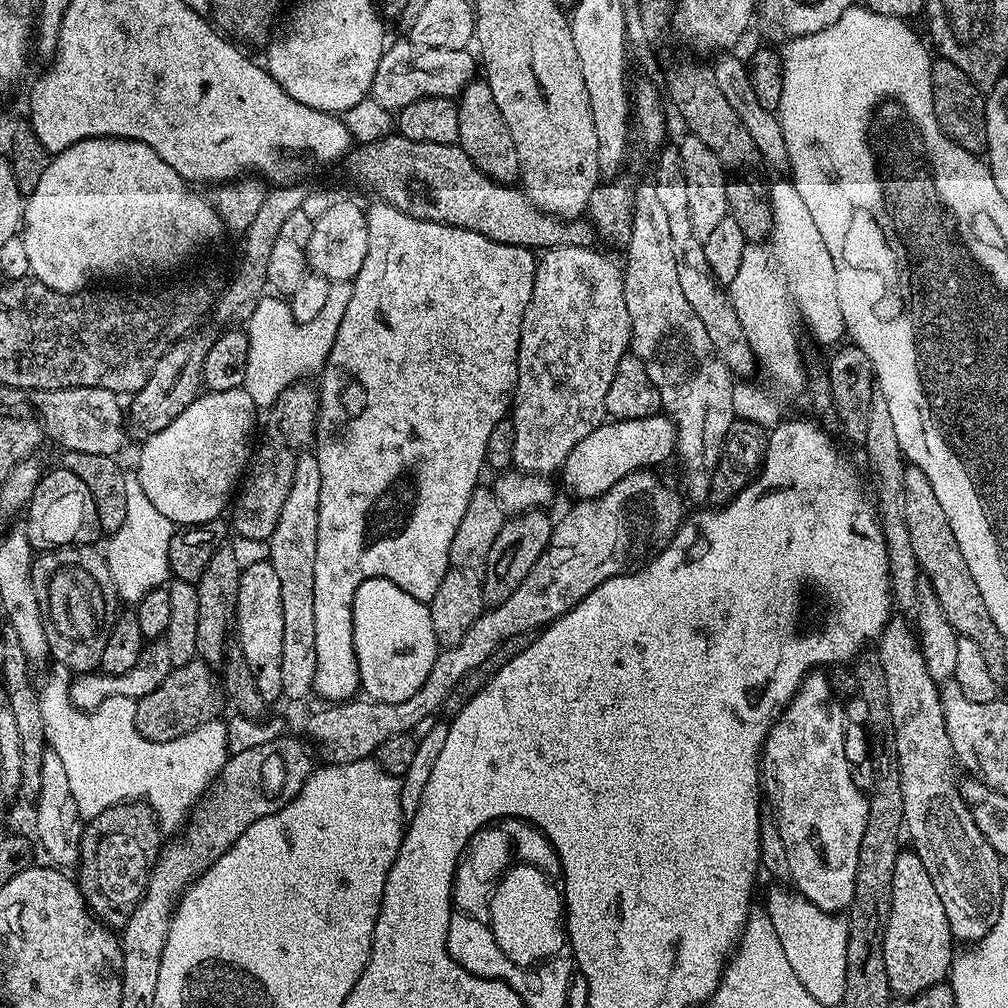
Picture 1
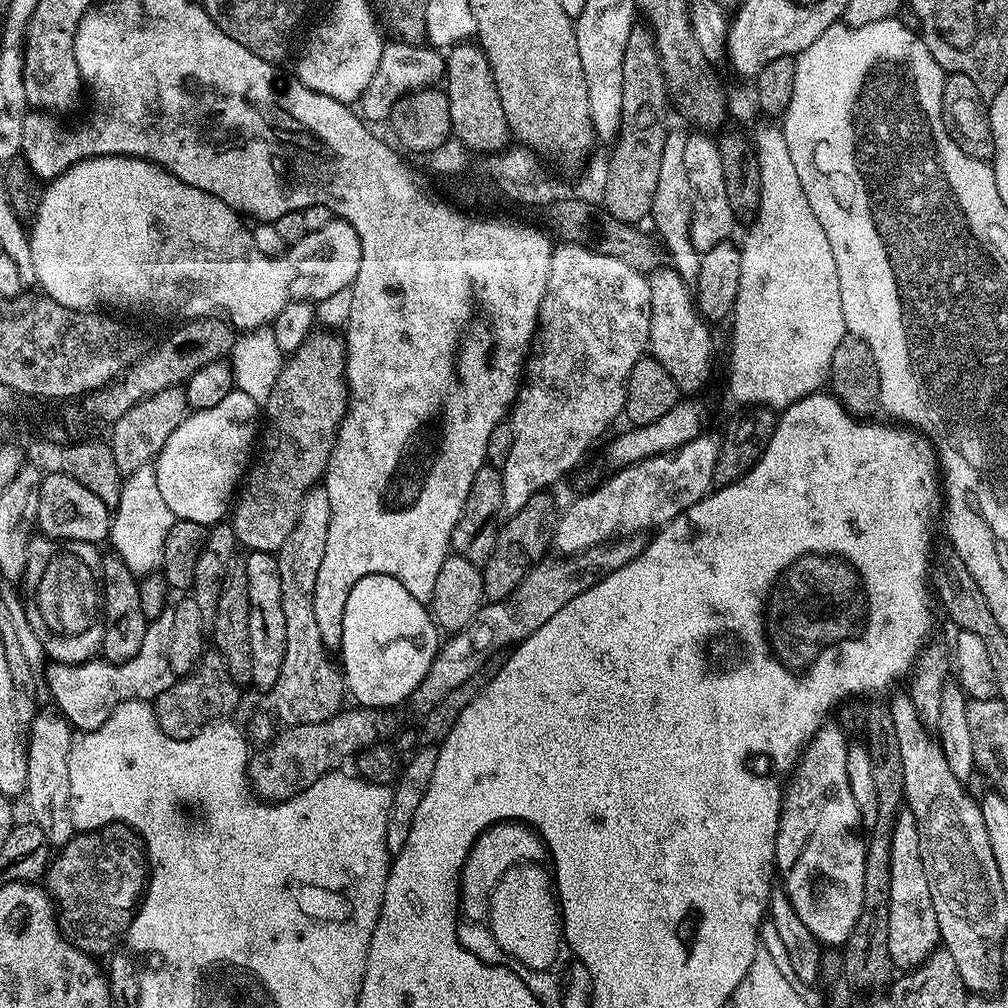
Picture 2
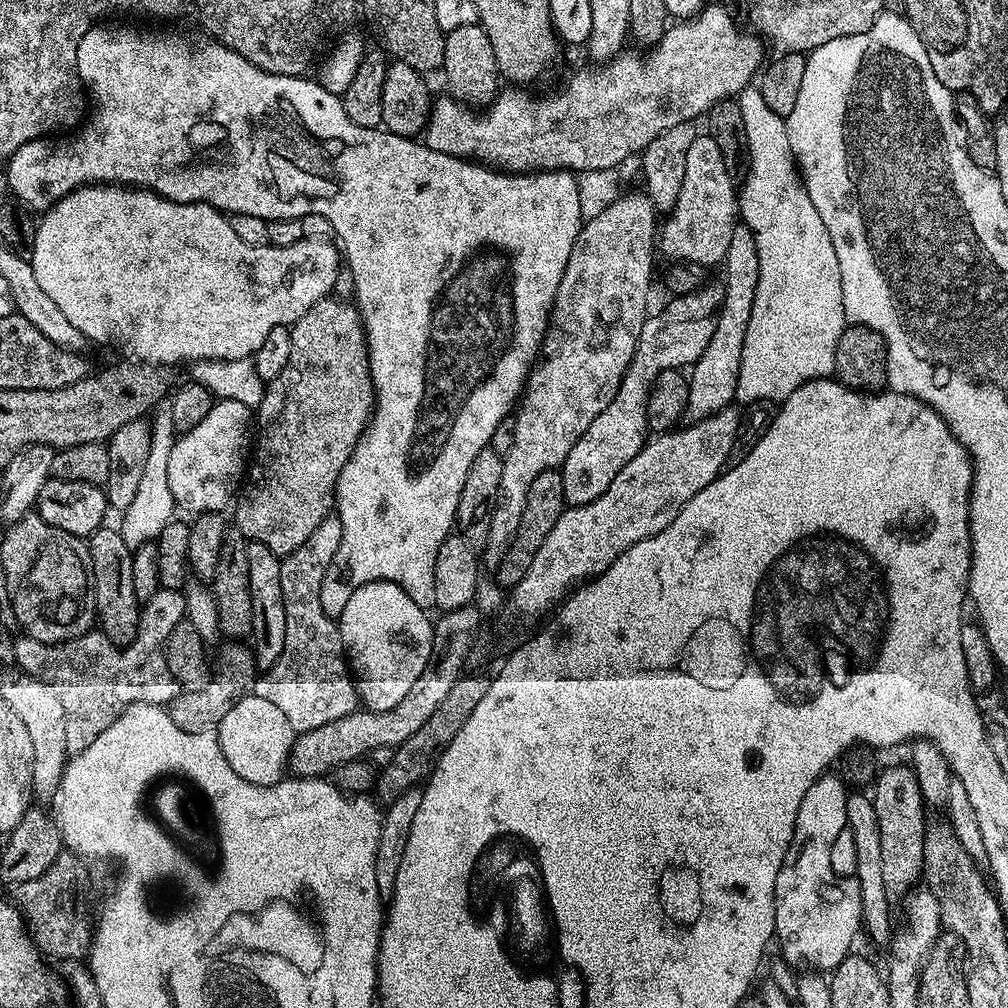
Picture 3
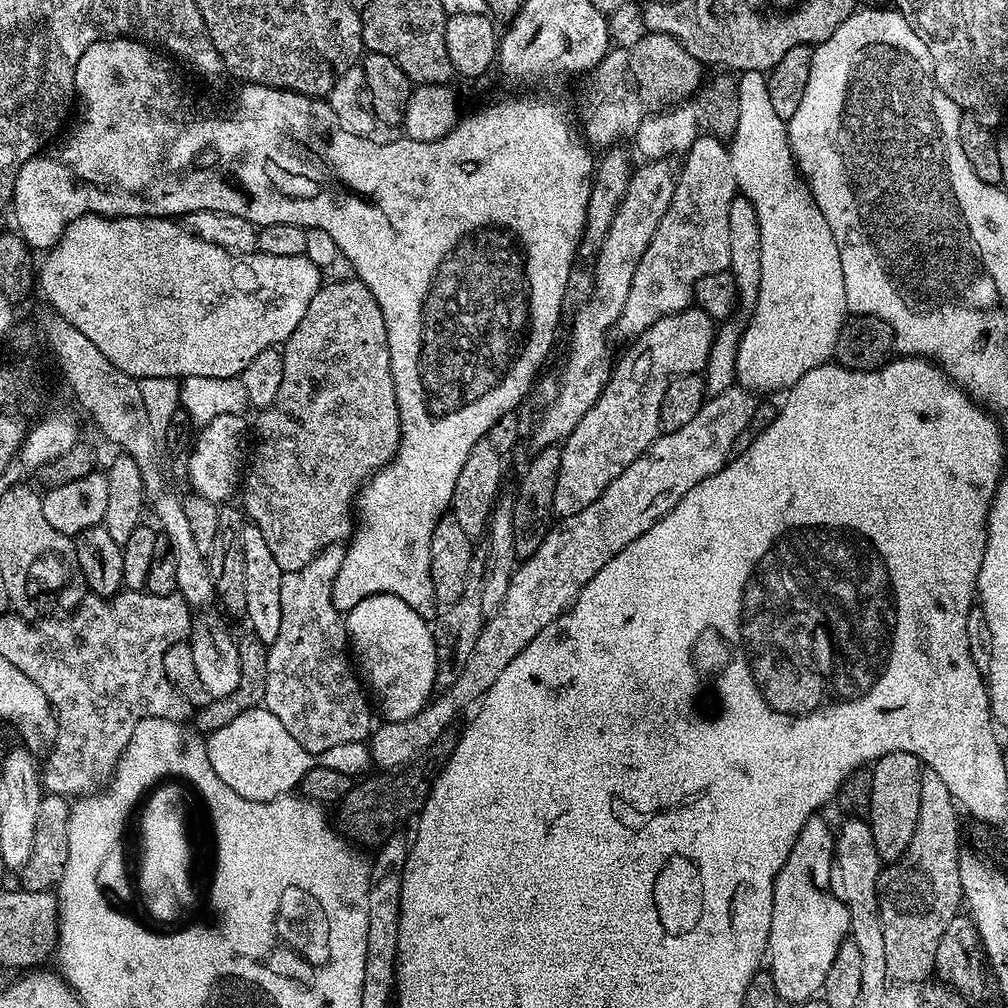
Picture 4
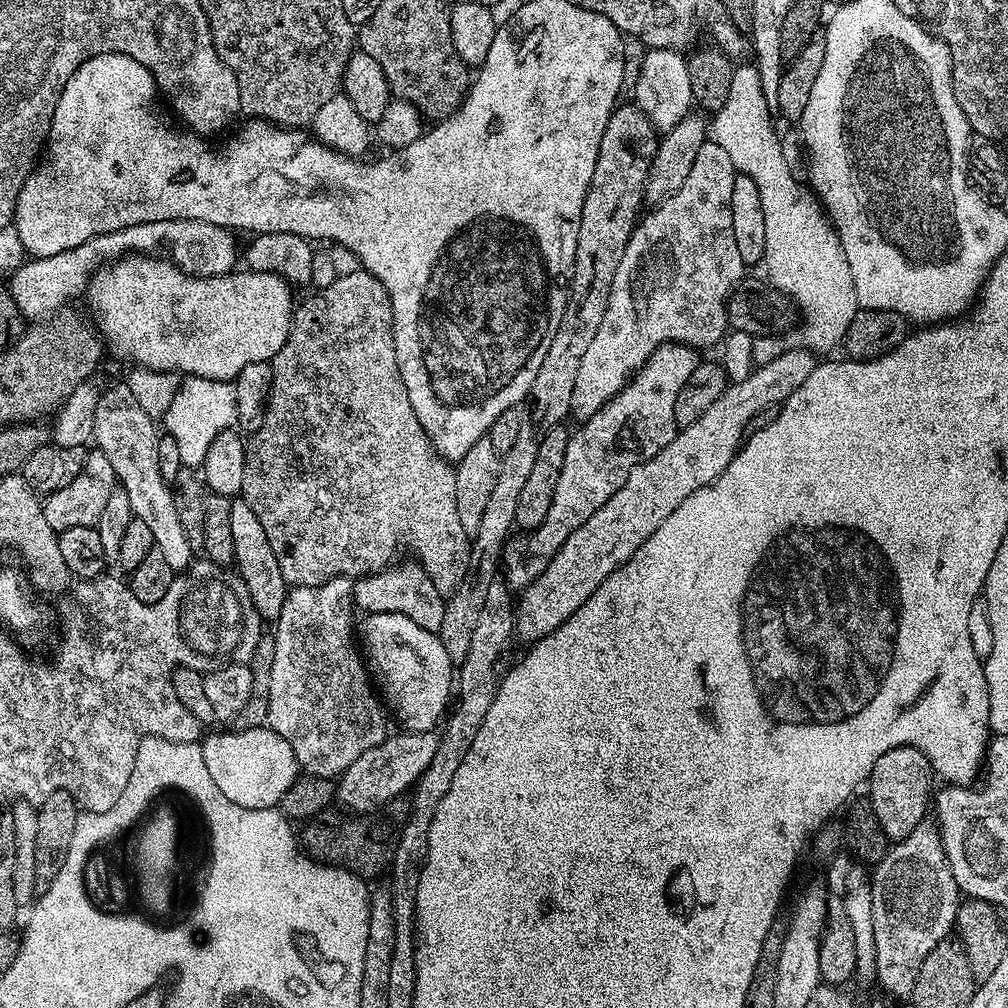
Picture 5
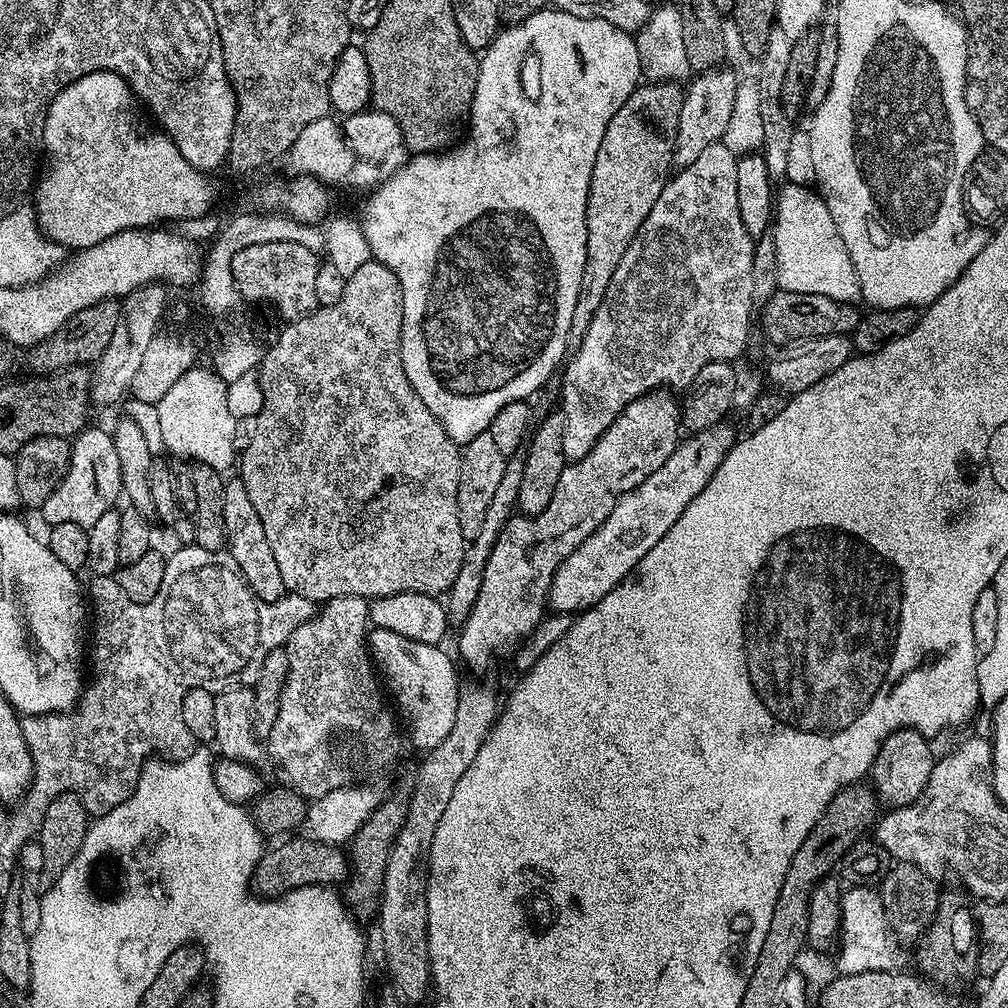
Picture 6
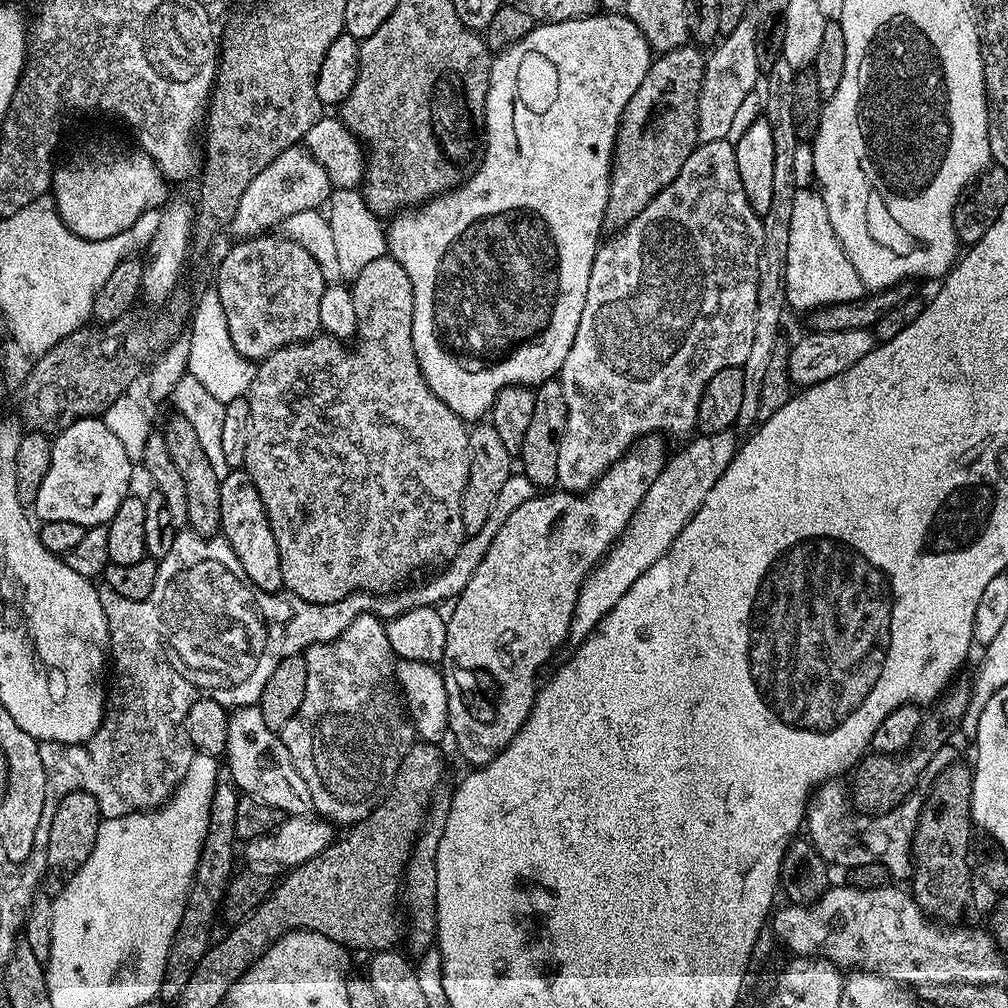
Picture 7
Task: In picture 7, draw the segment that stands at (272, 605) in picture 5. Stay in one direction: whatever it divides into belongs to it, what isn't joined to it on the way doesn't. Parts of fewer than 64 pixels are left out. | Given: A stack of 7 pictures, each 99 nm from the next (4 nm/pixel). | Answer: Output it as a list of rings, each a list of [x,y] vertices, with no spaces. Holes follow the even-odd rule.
[[[230,470],[224,480],[220,481],[220,497],[222,498],[222,522],[220,532],[238,554],[238,562],[242,562],[242,570],[246,570],[246,578],[258,586],[263,592],[278,592],[284,588],[282,578],[282,562],[278,558],[278,542],[274,542],[274,530],[270,530],[270,522],[266,510],[262,506],[262,498],[258,494],[258,486],[243,470]]]

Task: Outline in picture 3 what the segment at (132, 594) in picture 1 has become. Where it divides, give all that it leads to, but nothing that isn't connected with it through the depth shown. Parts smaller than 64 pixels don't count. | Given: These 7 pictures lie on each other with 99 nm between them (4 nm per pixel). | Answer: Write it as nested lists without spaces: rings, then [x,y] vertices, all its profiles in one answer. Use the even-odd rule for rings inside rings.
[[[157,407],[150,423],[152,425],[150,454],[146,458],[146,466],[134,502],[130,502],[128,509],[119,517],[120,524],[118,523],[118,530],[122,534],[122,538],[133,550],[155,542],[162,534],[162,530],[166,530],[166,526],[178,512],[174,494],[170,494],[170,474],[166,474],[166,470],[170,466],[170,450],[174,443],[172,419],[168,407]]]

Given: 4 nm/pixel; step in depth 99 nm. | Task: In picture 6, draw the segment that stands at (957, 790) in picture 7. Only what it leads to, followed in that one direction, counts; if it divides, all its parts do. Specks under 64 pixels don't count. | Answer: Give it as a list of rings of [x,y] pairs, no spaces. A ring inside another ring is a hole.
[[[946,890],[940,892],[940,902],[937,906],[937,912],[934,914],[928,926],[923,930],[922,943],[924,942],[924,949],[920,952],[921,969],[919,968],[919,971],[927,979],[941,986],[956,986],[952,984],[958,983],[959,980],[968,980],[972,975],[975,977],[978,972],[976,966],[976,947],[978,944],[976,918],[973,909],[969,907],[969,897],[963,891],[960,892],[946,892]]]

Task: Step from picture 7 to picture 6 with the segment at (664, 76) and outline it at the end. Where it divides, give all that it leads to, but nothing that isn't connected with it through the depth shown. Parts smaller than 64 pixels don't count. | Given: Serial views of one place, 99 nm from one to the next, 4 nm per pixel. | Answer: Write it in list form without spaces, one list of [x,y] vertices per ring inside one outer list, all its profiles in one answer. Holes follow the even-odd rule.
[[[676,82],[641,83],[630,98],[618,106],[618,114],[610,118],[610,126],[606,126],[606,134],[602,134],[586,206],[586,270],[578,306],[574,306],[569,341],[578,342],[586,334],[598,306],[602,306],[606,298],[610,278],[614,278],[622,254],[626,254],[630,242],[634,242],[642,222],[646,222],[646,214],[654,210],[658,194],[662,194],[668,184],[674,168],[672,155],[684,93],[685,89]]]

